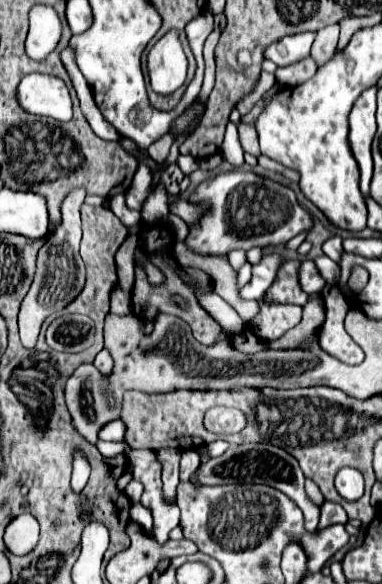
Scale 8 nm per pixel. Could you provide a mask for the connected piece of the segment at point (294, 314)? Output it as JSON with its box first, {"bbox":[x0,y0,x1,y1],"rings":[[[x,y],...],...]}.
{"bbox":[249,301,301,341],"rings":[[[259,301],[261,305],[261,313],[249,323],[253,327],[253,331],[261,337],[261,339],[267,339],[267,341],[275,341],[279,339],[287,329],[295,327],[299,321],[301,321],[301,307],[299,305],[279,305],[279,303],[263,303]]]}

